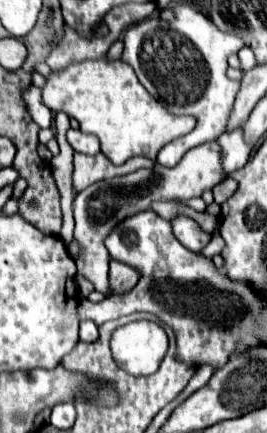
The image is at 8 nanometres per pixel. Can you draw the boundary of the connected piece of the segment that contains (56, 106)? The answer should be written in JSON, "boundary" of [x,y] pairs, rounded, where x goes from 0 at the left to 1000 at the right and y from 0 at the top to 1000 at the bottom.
{"boundary":[[[382,129],[382,139],[307,139],[285,148],[262,148],[232,162],[195,162],[172,176],[172,194],[157,203],[157,231],[195,259],[247,259],[262,273],[285,273],[300,282],[300,300],[322,309],[352,309],[375,323],[382,356],[404,360],[419,379],[464,379],[472,370],[502,360],[539,360],[562,370],[584,370],[584,356],[607,337],[644,328],[652,319],[704,309],[727,296],[719,268],[652,268],[614,245],[599,245],[524,194],[494,157],[464,148],[457,139],[419,139],[404,129]]]}

